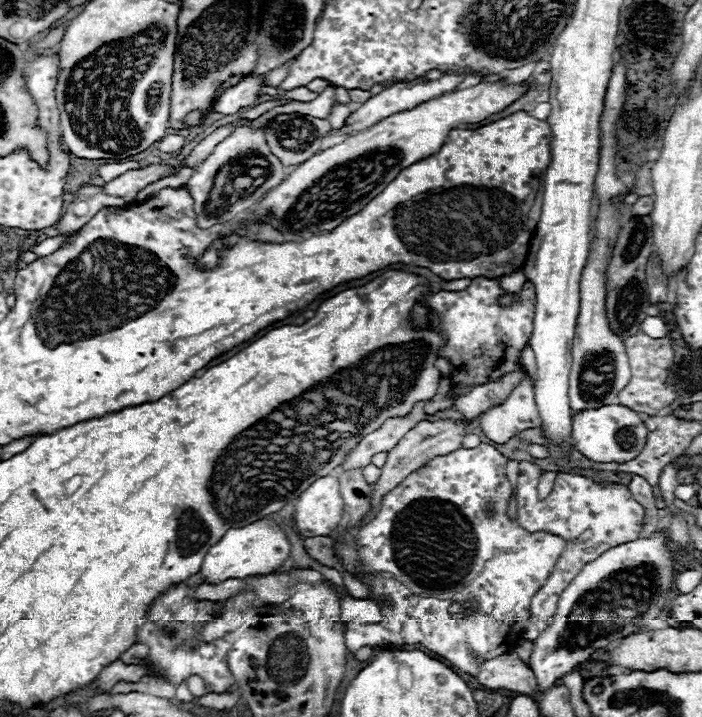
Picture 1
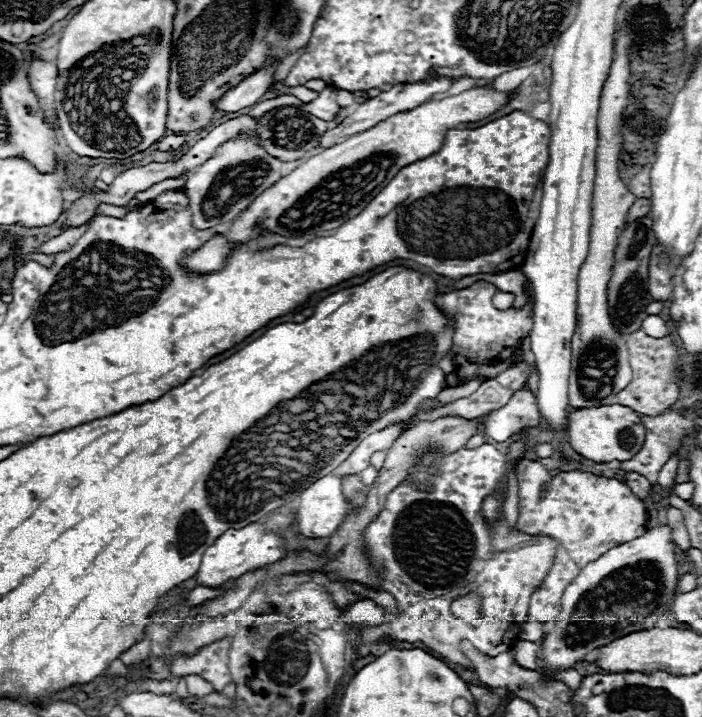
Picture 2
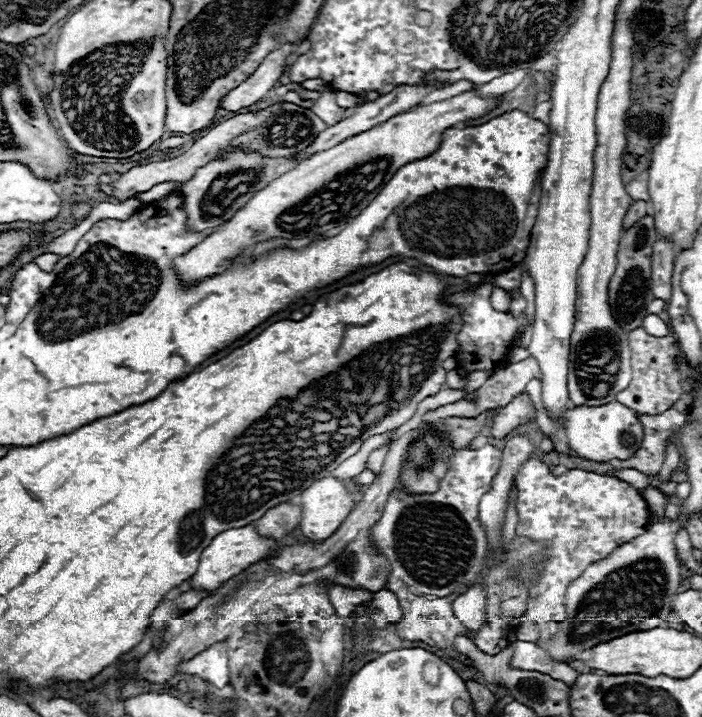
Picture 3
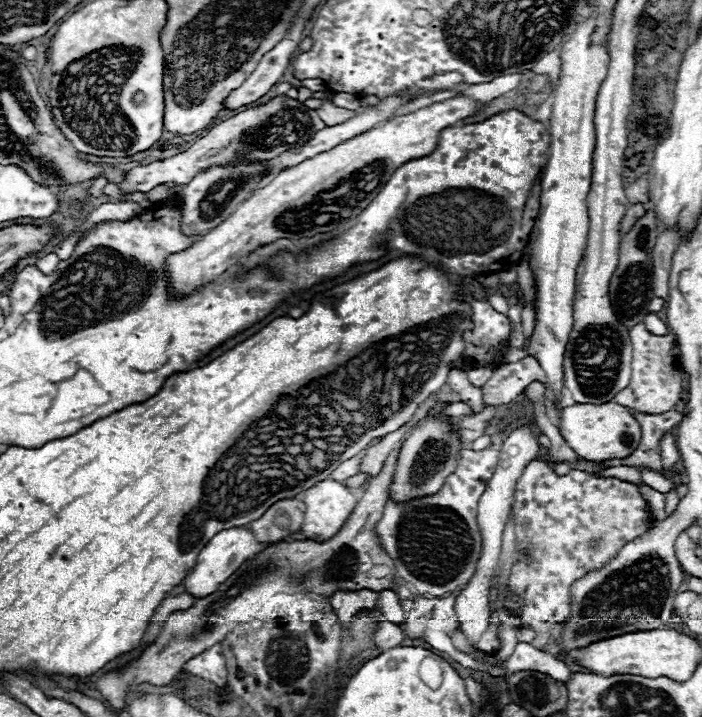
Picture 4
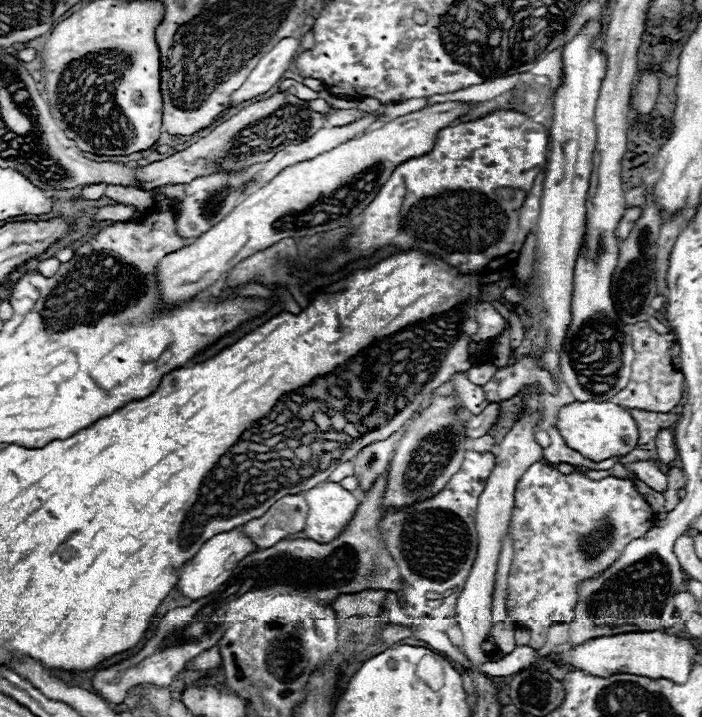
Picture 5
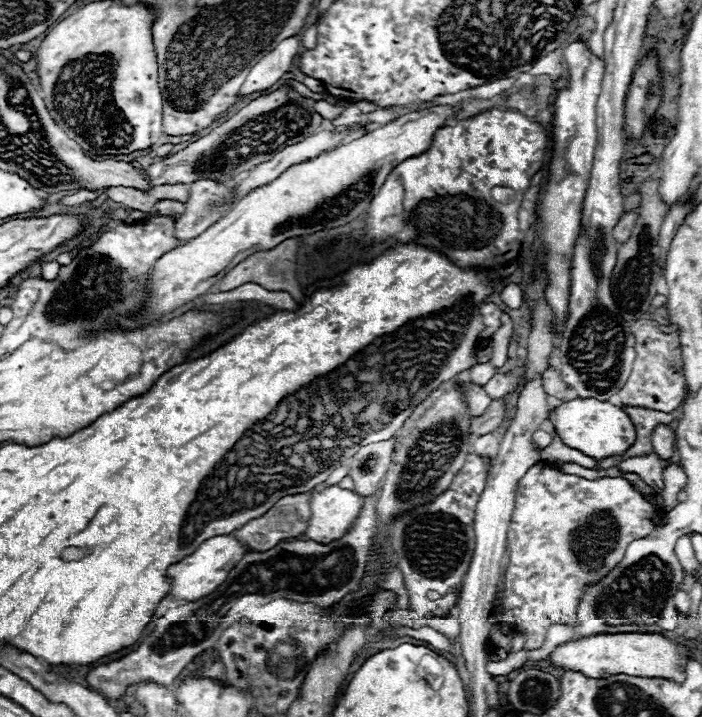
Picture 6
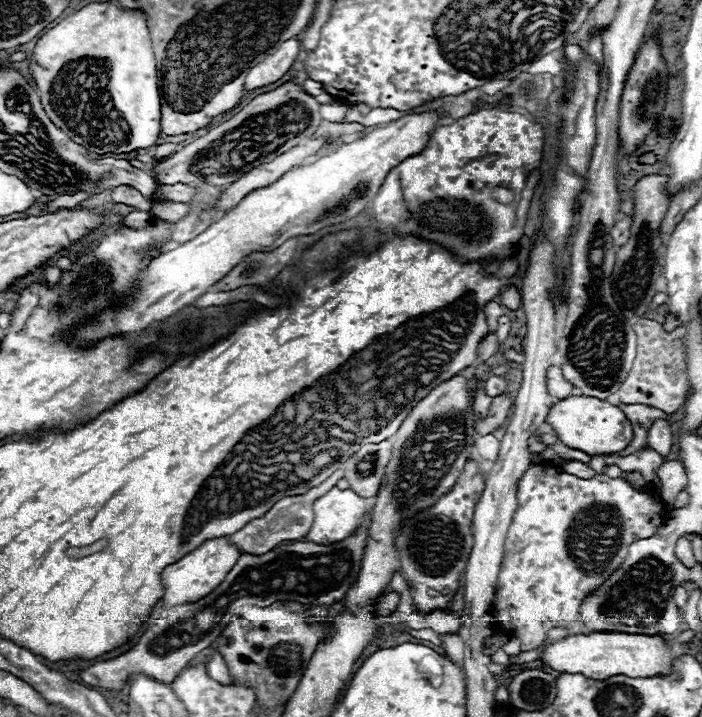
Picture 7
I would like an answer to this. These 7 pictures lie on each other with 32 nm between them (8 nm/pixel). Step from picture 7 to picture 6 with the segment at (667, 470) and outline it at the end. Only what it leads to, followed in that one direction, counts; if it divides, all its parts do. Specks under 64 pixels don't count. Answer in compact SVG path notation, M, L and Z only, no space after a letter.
M666 464L664 470L664 490L662 490L662 498L664 498L664 510L672 510L678 504L678 492L686 486L686 474L682 470L680 464Z

